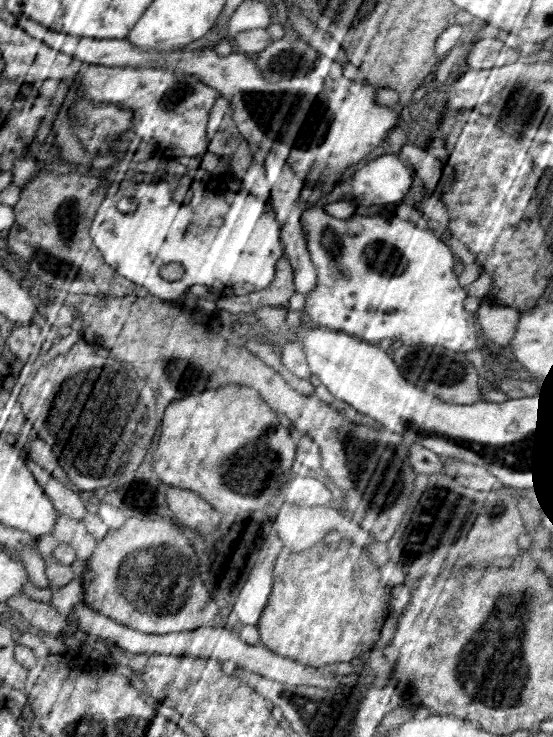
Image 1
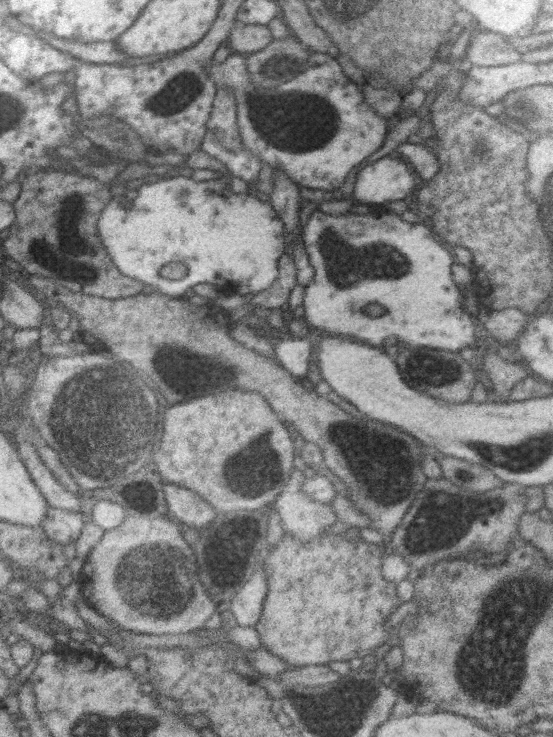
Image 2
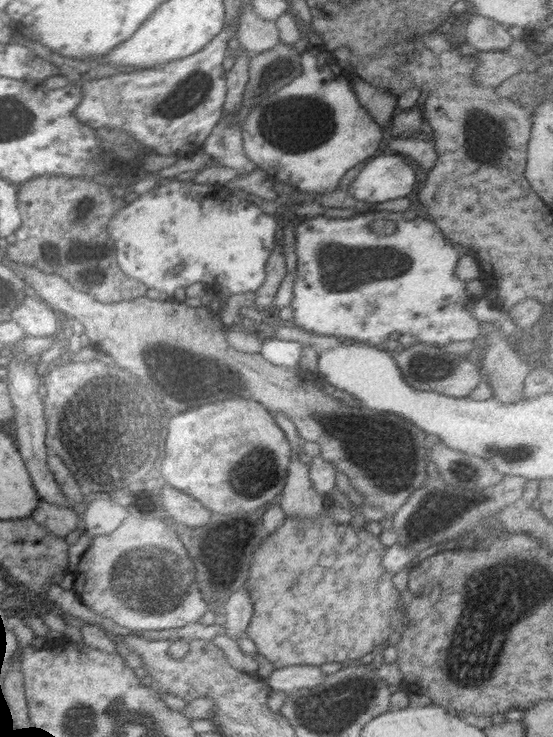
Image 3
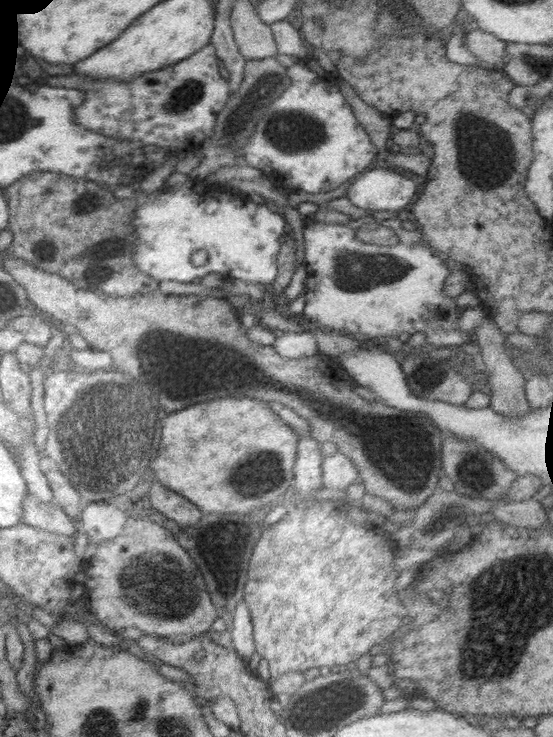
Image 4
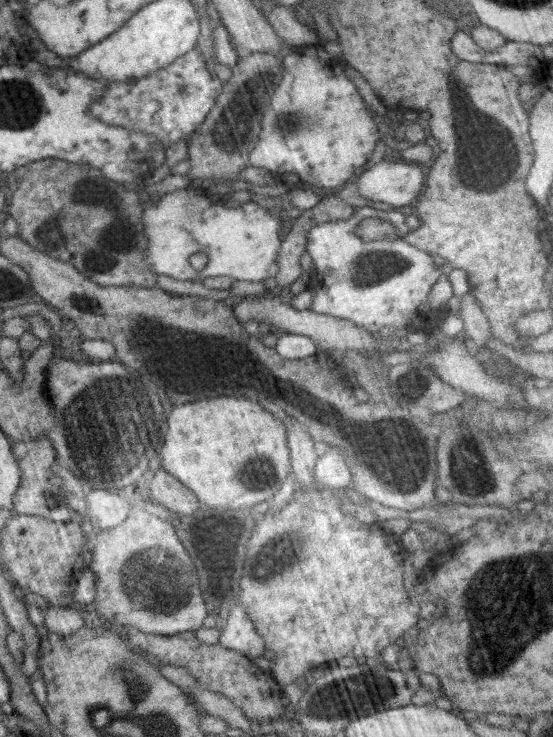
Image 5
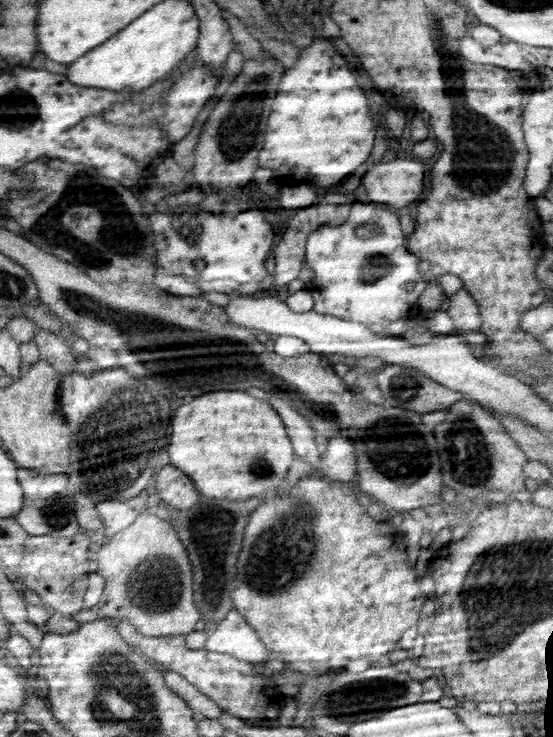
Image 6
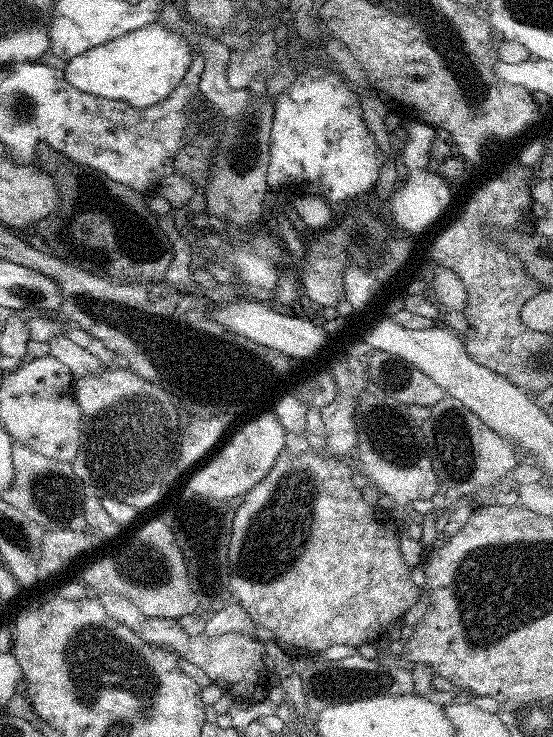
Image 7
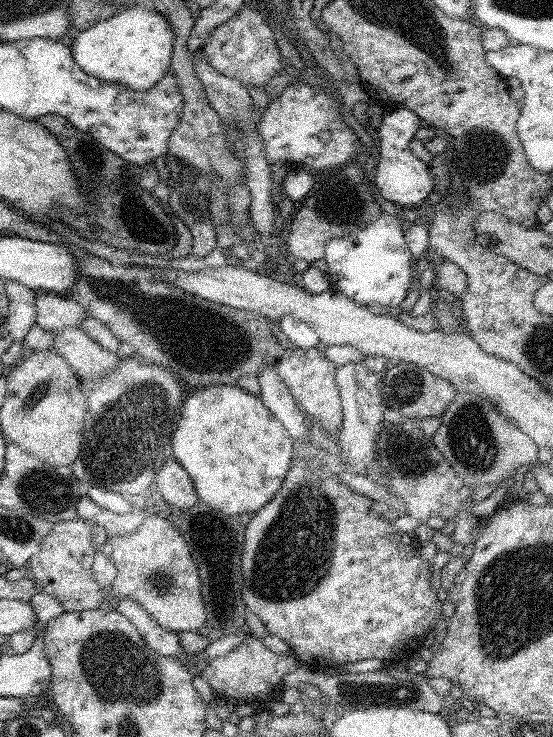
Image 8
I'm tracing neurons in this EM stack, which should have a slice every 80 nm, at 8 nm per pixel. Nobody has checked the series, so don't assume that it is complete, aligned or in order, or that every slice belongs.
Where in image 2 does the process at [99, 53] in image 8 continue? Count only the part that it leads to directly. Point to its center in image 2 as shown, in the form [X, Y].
[179, 17]

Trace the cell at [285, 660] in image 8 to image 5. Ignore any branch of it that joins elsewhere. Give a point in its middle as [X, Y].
[252, 690]

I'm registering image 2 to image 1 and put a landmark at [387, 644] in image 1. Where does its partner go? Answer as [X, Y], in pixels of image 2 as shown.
[387, 644]

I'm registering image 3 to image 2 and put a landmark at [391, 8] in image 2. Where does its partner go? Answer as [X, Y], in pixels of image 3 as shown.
[388, 3]

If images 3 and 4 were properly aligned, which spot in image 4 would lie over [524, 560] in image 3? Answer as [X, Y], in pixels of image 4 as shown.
[539, 564]

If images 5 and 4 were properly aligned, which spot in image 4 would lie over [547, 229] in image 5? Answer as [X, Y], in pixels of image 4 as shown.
[552, 230]

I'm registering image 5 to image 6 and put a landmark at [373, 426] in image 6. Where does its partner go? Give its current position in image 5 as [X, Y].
[377, 427]

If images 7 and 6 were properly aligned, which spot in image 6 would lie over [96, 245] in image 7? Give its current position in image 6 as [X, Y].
[82, 235]

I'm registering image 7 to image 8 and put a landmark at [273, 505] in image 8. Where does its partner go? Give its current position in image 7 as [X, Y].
[262, 486]

